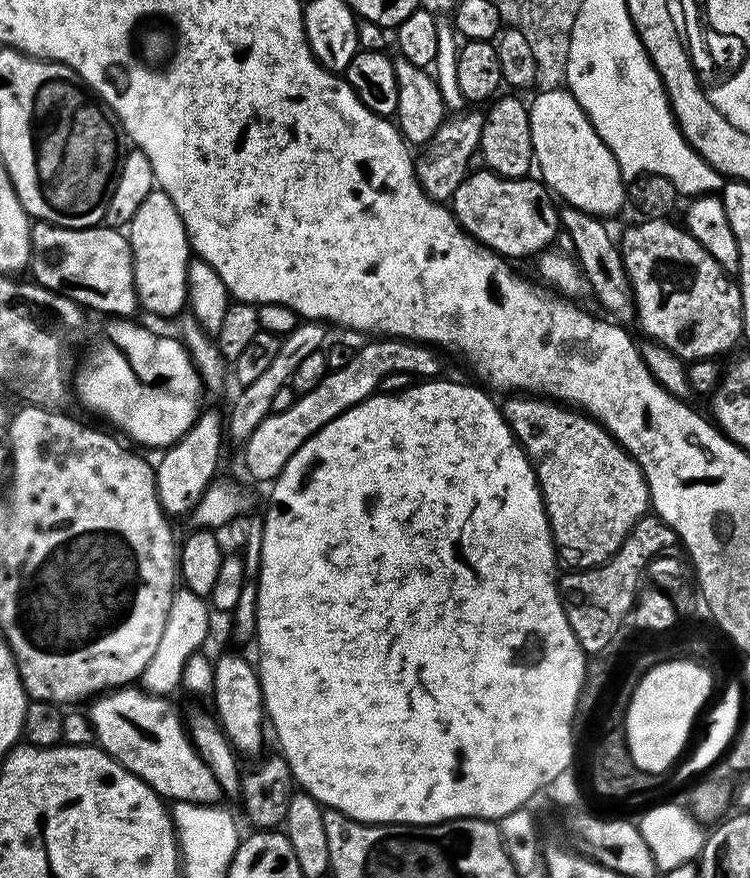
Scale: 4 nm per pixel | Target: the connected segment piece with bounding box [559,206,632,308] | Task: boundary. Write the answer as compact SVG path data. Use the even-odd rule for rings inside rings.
M567 206L559 209L560 227L566 233L568 240L572 243L571 251L578 261L580 270L584 274L585 281L590 287L590 292L600 299L604 308L620 308L632 304L632 287L628 284L628 275L624 269L624 259L620 256L620 249L617 241L612 240L608 228L603 219L598 216L591 216L577 208ZM576 251L576 252L575 252Z

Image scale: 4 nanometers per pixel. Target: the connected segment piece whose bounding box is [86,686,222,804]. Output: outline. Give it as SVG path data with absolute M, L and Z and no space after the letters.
M125 686L95 697L91 701L92 709L87 709L86 712L95 743L122 767L130 769L135 776L140 776L160 797L185 804L216 804L222 796L220 783L216 781L216 775L210 770L210 766L206 766L204 759L196 752L185 721L182 716L180 720L170 701L172 700L163 695L152 695L140 686Z

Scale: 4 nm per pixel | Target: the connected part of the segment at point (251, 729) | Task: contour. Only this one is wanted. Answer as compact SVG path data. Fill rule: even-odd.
M228 652L225 656L215 657L212 665L214 682L210 700L216 703L214 715L220 721L220 729L228 737L229 744L241 757L261 755L265 747L262 738L262 720L264 711L264 695L260 689L260 677L257 669L244 656L235 656ZM260 752L260 753L259 753ZM244 755L244 756L243 756Z

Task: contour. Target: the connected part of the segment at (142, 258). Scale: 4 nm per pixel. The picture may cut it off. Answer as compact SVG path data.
M153 190L138 207L126 227L134 262L136 298L141 309L156 316L179 317L188 302L188 262L190 245L178 210L165 192Z

